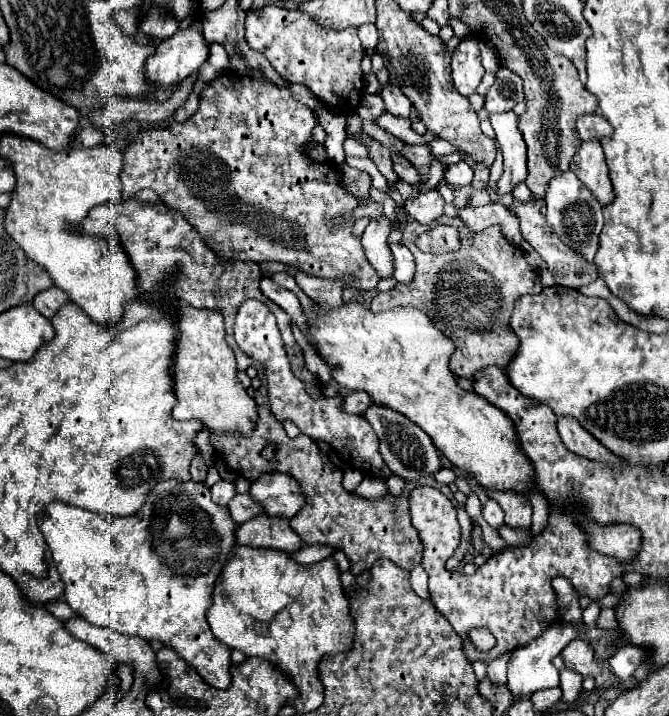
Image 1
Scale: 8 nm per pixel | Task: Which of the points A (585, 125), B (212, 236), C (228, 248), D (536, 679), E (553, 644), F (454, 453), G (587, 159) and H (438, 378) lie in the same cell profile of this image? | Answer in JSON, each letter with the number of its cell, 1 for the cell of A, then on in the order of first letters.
{"A":1,"B":2,"C":2,"D":3,"E":3,"F":4,"G":5,"H":4}

